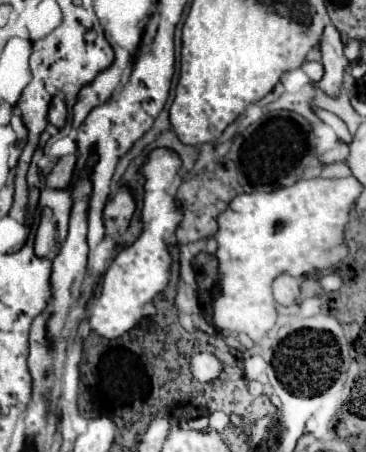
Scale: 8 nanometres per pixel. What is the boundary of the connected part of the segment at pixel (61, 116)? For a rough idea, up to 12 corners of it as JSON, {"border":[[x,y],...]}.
{"border":[[55,94],[49,106],[49,122],[63,128],[67,118],[65,100]]}

